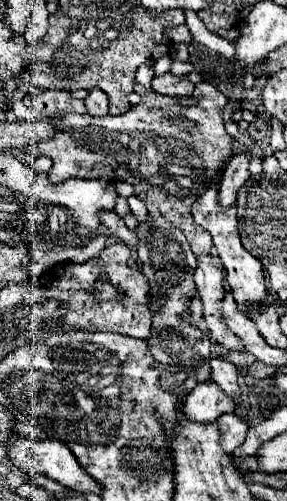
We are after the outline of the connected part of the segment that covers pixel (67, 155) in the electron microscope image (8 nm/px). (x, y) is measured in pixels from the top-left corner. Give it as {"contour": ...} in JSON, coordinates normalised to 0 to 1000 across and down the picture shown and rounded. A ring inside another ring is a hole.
{"contour":[[[732,164],[683,168],[669,188],[683,208],[669,212],[634,212],[620,200],[509,180],[488,168],[474,168],[474,180],[495,192],[495,204],[432,232],[328,236],[307,228],[237,228],[160,236],[181,240],[195,255],[223,255],[223,263],[181,279],[132,283],[125,295],[188,323],[174,339],[181,367],[209,367],[237,355],[383,355],[453,363],[474,391],[509,407],[523,435],[571,435],[627,455],[683,515],[718,511],[739,495],[739,471],[676,447],[662,415],[683,395],[774,351],[774,335],[815,307],[815,275],[780,259],[774,240],[774,220],[794,208],[794,196]],[[592,228],[655,232],[697,248],[697,263],[669,271],[592,251],[571,236]]]}

